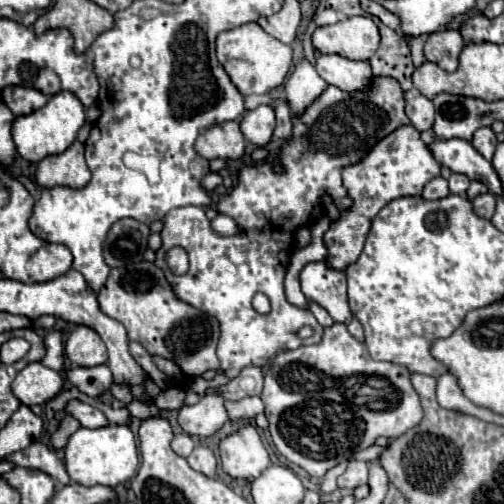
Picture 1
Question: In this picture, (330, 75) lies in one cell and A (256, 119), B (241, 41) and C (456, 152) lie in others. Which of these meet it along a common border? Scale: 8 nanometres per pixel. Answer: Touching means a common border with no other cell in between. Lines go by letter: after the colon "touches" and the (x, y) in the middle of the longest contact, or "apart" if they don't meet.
A: apart
B: apart
C: apart

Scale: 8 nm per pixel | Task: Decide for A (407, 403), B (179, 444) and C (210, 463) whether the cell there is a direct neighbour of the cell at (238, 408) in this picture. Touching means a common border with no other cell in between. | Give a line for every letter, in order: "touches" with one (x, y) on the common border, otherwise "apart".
A: touches (262, 403)
B: apart
C: apart

